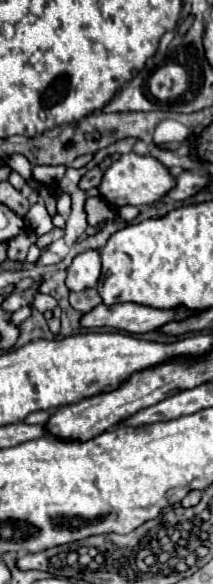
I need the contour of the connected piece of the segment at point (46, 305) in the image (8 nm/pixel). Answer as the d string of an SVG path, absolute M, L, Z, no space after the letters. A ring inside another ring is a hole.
M37 294L33 300L33 306L37 306L39 312L47 312L47 310L53 310L57 306L57 300L53 296L47 296L47 294Z

